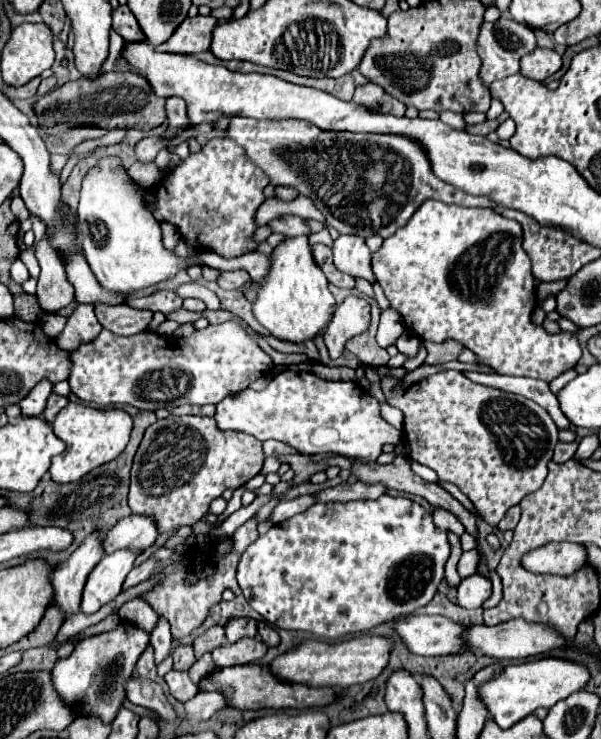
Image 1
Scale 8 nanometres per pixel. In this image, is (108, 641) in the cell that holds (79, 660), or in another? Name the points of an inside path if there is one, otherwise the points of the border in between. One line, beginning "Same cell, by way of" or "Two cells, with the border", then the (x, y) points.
Same cell, by way of (93, 646)

